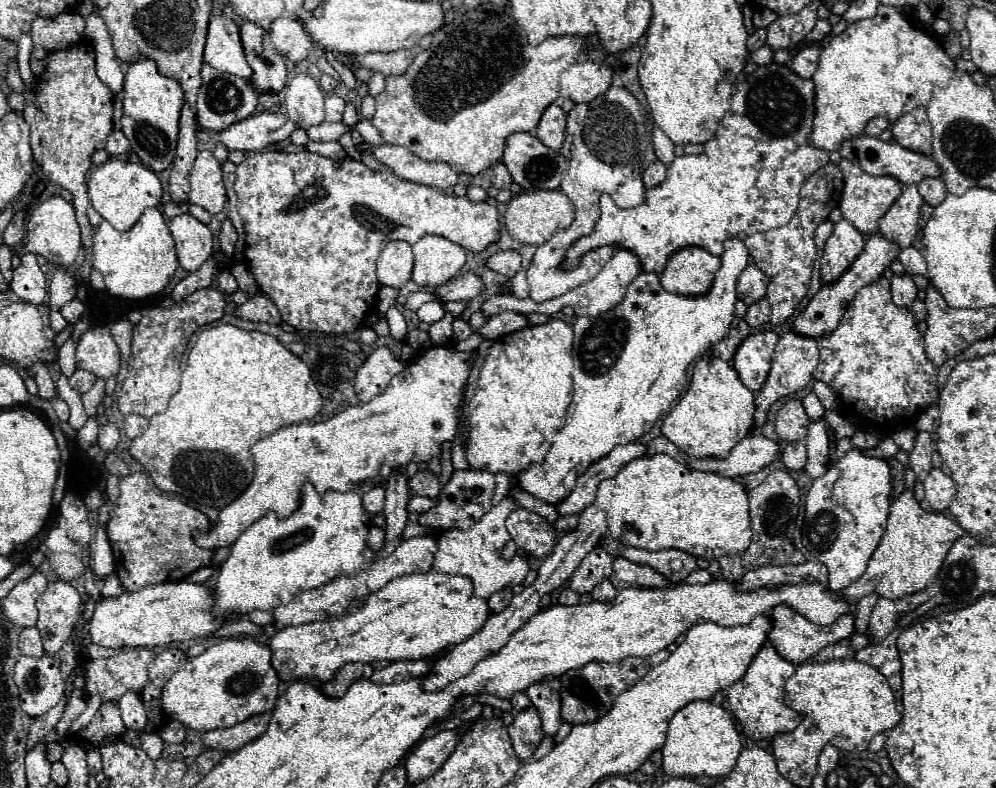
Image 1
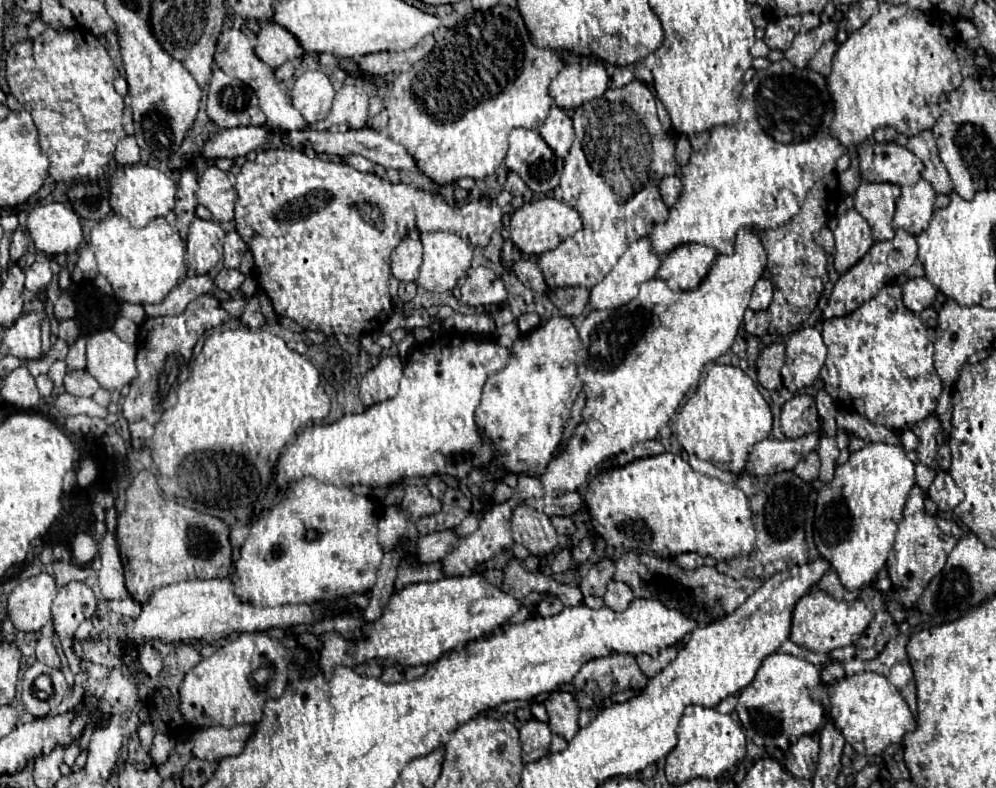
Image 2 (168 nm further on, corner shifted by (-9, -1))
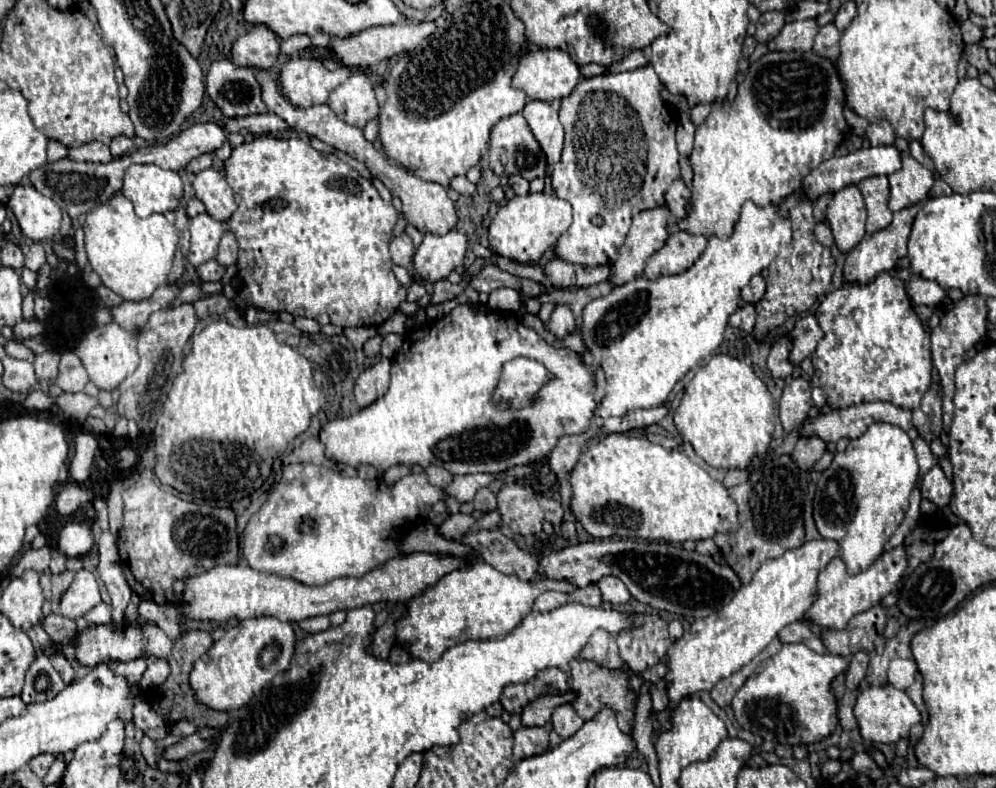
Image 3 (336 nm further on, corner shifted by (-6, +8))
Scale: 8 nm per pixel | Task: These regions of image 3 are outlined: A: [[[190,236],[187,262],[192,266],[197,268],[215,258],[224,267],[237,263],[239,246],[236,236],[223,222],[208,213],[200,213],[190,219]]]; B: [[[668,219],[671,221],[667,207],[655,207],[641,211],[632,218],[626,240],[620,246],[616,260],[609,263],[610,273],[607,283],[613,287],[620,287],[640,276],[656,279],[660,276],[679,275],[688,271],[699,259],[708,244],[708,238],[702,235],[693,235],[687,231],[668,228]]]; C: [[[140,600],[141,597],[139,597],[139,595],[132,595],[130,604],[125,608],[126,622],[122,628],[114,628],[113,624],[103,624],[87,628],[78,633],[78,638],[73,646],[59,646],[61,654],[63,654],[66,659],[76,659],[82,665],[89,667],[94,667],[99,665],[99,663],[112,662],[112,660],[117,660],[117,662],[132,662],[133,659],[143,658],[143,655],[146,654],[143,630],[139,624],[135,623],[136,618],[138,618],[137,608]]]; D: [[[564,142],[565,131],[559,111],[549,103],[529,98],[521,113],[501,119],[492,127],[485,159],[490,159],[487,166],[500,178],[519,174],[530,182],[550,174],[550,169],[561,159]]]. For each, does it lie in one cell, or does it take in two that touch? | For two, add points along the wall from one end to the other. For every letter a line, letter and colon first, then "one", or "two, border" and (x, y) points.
A: two, border (226, 227), (219, 238), (216, 257)
B: two, border (671, 230), (663, 244), (645, 263), (643, 275)
C: one
D: two, border (521, 113), (545, 154), (550, 168)

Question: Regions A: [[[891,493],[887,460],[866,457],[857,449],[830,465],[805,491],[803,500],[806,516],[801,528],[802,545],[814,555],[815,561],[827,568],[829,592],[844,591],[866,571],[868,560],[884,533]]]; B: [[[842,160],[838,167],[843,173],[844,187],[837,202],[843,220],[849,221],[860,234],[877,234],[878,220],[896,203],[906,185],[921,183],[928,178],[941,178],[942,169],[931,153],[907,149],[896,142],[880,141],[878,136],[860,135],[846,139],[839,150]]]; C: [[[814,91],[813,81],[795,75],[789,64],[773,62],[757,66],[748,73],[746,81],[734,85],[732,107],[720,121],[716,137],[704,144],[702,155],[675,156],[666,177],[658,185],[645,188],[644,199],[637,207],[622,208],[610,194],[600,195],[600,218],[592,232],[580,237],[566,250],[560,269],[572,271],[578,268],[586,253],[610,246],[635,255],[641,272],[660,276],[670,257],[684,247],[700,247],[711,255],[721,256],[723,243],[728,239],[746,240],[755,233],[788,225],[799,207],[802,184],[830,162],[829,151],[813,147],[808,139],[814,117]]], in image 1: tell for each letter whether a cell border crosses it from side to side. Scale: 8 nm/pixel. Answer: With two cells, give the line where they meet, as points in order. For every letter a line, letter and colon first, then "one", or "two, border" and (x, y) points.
A: one
B: two, border (843, 158), (856, 162), (870, 174), (891, 174), (905, 185)
C: one

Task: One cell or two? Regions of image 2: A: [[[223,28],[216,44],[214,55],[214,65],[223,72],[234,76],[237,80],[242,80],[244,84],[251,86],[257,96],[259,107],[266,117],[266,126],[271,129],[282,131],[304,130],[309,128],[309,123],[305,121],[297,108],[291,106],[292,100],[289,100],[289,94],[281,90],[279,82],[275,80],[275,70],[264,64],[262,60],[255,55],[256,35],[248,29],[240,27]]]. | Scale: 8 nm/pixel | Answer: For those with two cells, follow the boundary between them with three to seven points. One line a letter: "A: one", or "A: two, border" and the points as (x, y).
A: one

